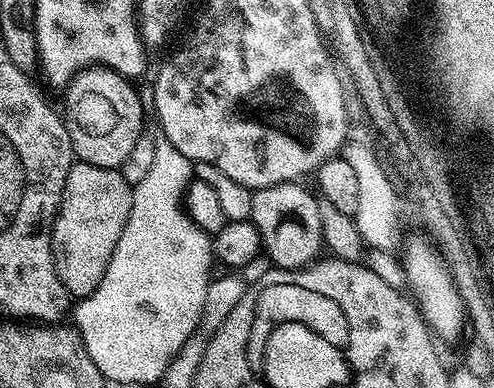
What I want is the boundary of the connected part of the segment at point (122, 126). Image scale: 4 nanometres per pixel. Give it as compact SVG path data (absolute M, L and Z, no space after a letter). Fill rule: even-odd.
M99 66L79 72L70 81L64 93L66 94L64 118L70 140L74 142L74 154L81 162L118 169L126 162L132 149L136 149L136 141L144 134L144 127L142 127L144 110L139 88L134 88L130 83L133 82L127 76L117 74L110 68Z

